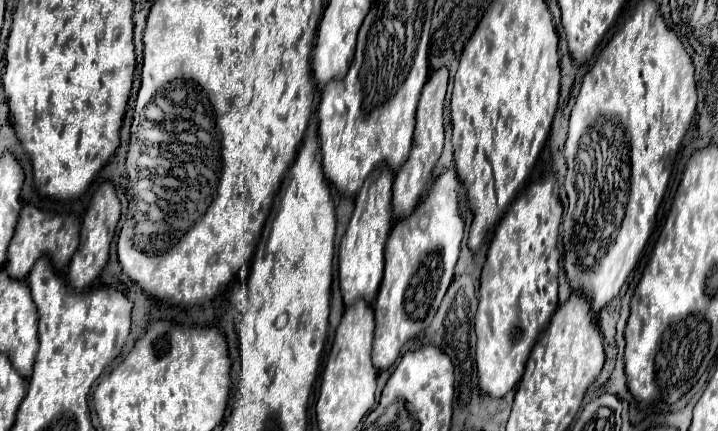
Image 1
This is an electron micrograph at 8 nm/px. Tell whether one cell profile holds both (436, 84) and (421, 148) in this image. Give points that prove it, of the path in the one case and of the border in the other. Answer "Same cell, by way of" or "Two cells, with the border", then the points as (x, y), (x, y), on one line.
Same cell, by way of (426, 103), (422, 131)

